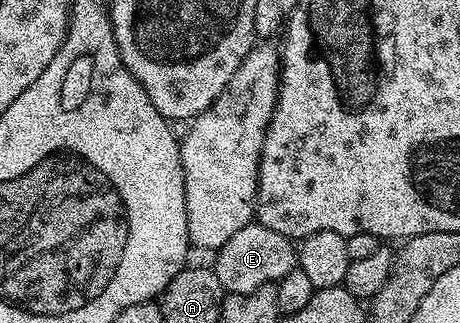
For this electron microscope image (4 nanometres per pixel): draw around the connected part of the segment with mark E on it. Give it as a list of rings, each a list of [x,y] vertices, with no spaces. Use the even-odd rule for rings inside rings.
[[[252,223],[241,227],[241,231],[225,242],[214,257],[213,268],[224,294],[252,293],[266,285],[275,285],[289,275],[289,271],[296,269],[297,245],[292,238],[277,235],[277,231],[269,231],[269,227]]]

